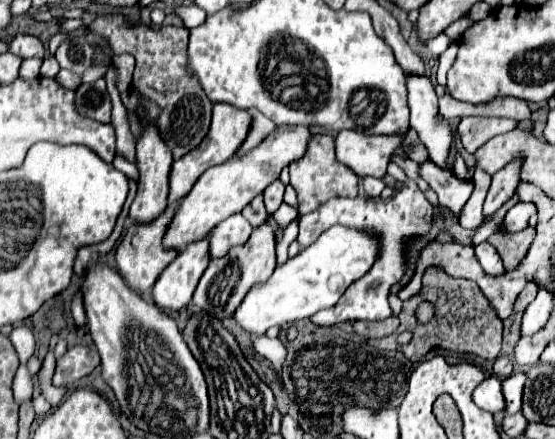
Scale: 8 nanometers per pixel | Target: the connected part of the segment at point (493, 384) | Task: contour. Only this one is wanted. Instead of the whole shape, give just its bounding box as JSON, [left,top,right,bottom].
[473,375,505,415]

